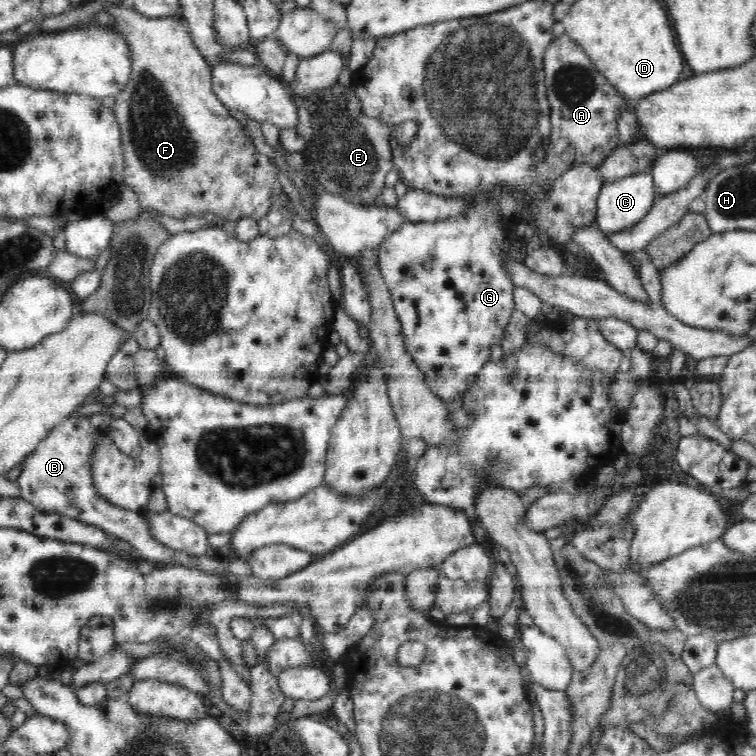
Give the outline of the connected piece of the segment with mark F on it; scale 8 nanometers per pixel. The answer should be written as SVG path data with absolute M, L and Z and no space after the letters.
M112 5L107 8L107 11L114 18L114 29L126 37L131 49L131 62L133 63L131 80L124 90L115 96L114 111L121 131L121 147L125 158L124 185L128 186L128 189L132 189L138 196L141 210L157 211L174 218L184 218L186 214L195 215L198 212L209 212L216 214L221 219L236 222L244 217L260 220L272 207L278 206L284 194L278 178L278 168L265 155L261 155L256 150L252 137L246 135L246 130L241 122L232 118L226 105L216 97L212 89L212 65L206 63L200 55L200 51L196 49L188 25L181 18L176 17L148 18L134 9L129 9L126 5Z

